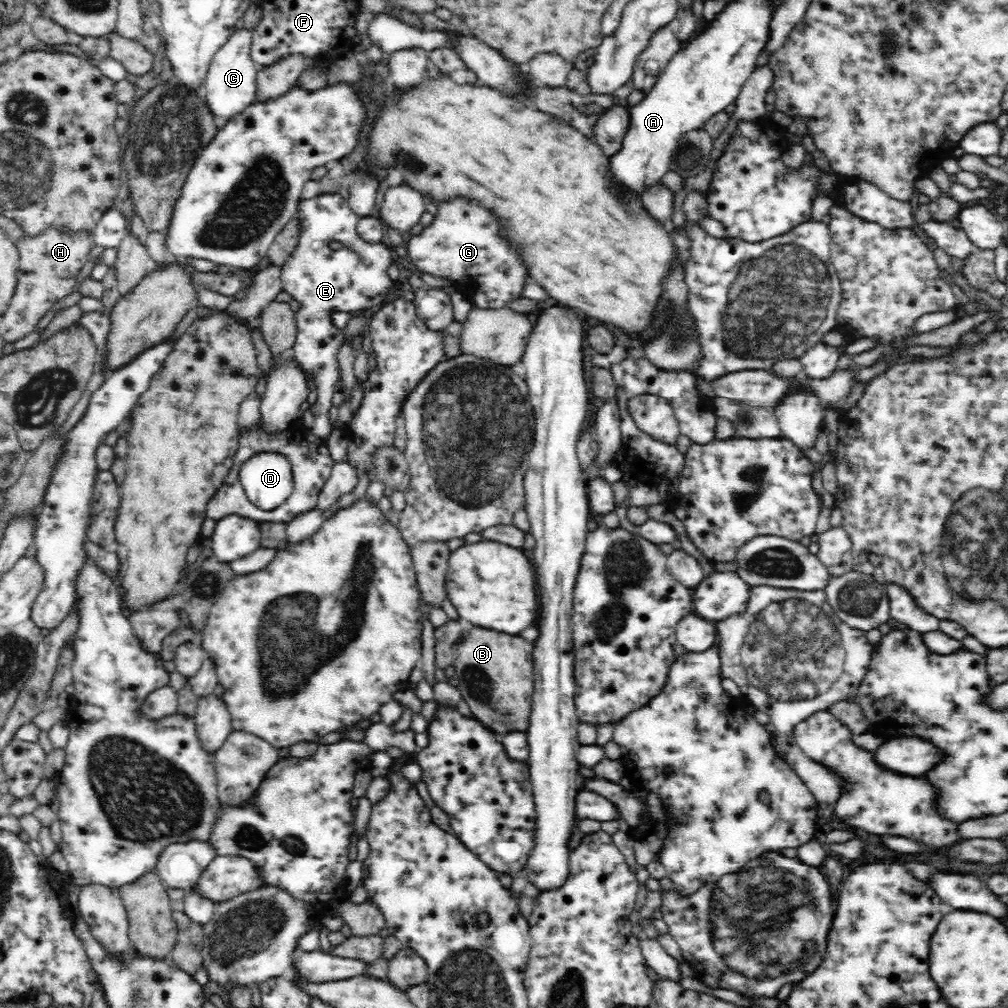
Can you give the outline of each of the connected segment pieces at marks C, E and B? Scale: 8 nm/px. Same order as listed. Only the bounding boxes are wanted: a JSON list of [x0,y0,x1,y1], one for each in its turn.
[[204,29,260,118],[281,193,395,440],[454,626,535,736]]

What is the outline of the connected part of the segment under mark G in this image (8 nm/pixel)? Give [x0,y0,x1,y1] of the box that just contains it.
[406,198,528,307]

